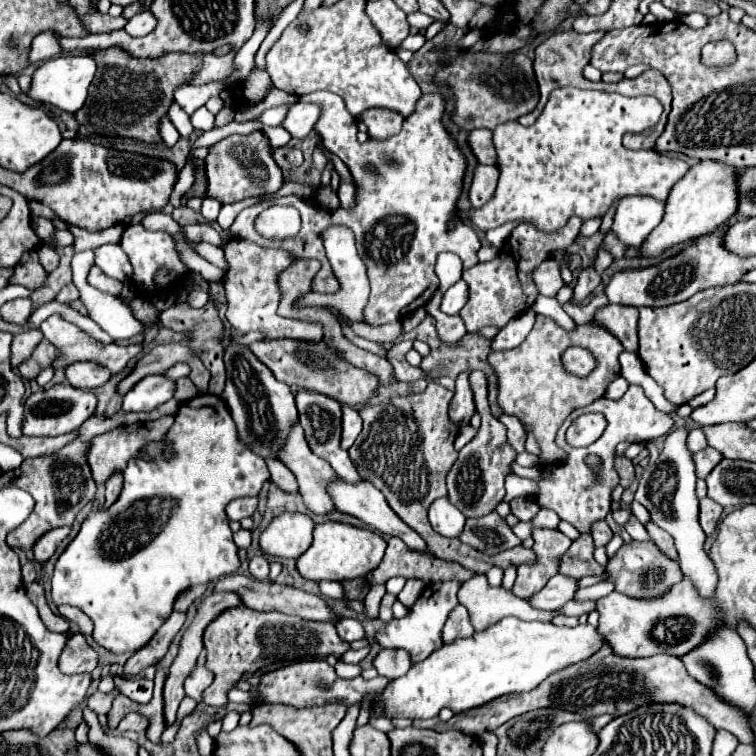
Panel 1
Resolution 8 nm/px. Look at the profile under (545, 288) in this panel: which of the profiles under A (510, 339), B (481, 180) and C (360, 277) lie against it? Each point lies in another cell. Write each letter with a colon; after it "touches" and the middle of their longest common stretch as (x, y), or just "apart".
A: apart
B: apart
C: apart

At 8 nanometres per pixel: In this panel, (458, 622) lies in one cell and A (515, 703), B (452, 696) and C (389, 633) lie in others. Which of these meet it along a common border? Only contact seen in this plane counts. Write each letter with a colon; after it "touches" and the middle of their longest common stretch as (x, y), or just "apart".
A: apart
B: touches (458, 637)
C: touches (445, 621)

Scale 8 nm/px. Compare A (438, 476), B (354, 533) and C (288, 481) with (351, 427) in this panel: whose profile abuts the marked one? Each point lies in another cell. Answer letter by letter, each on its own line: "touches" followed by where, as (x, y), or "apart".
A: touches (360, 430)
B: apart
C: apart

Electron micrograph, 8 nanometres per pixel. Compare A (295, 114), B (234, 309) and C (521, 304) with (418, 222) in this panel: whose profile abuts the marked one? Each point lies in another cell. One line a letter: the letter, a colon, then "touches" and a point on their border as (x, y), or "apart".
A: touches (313, 103)
B: touches (245, 239)
C: touches (471, 267)

